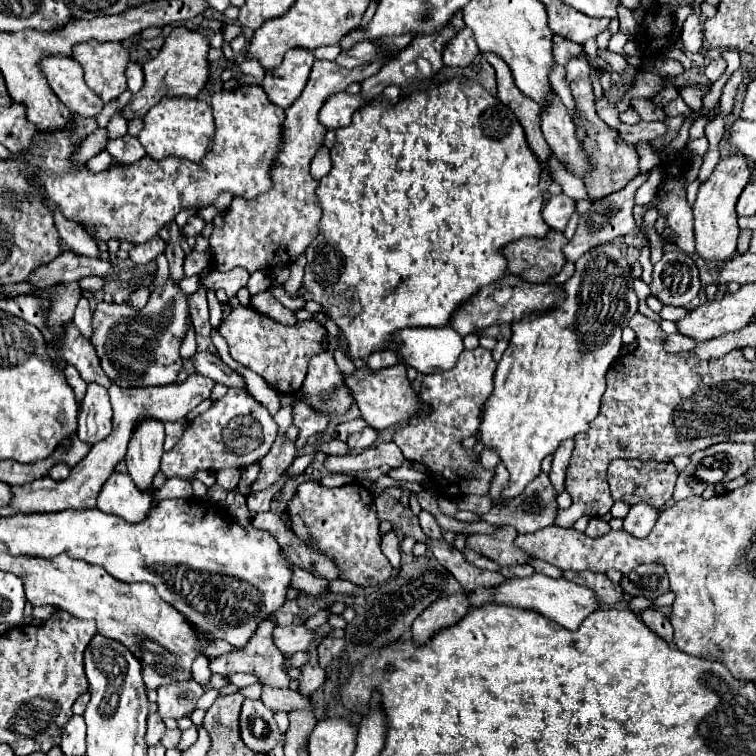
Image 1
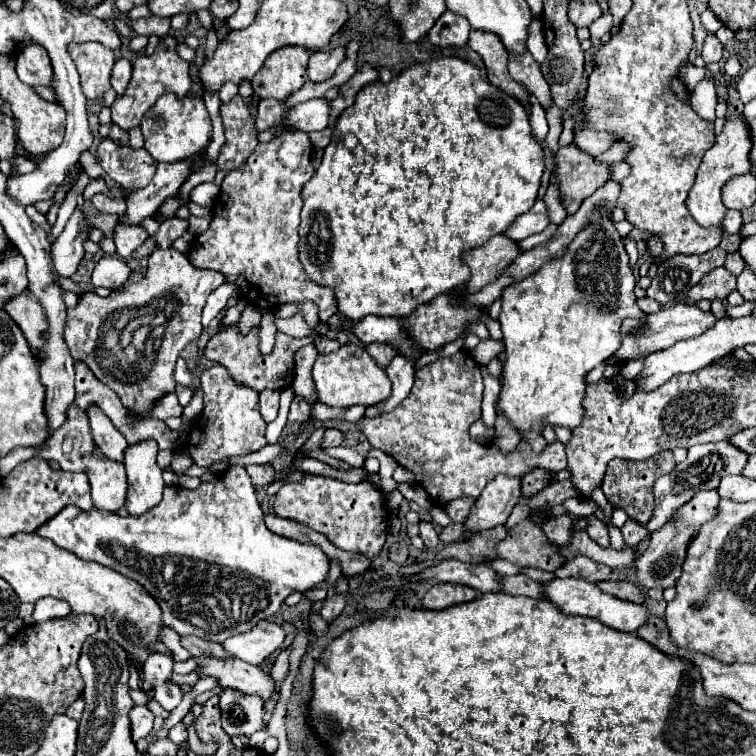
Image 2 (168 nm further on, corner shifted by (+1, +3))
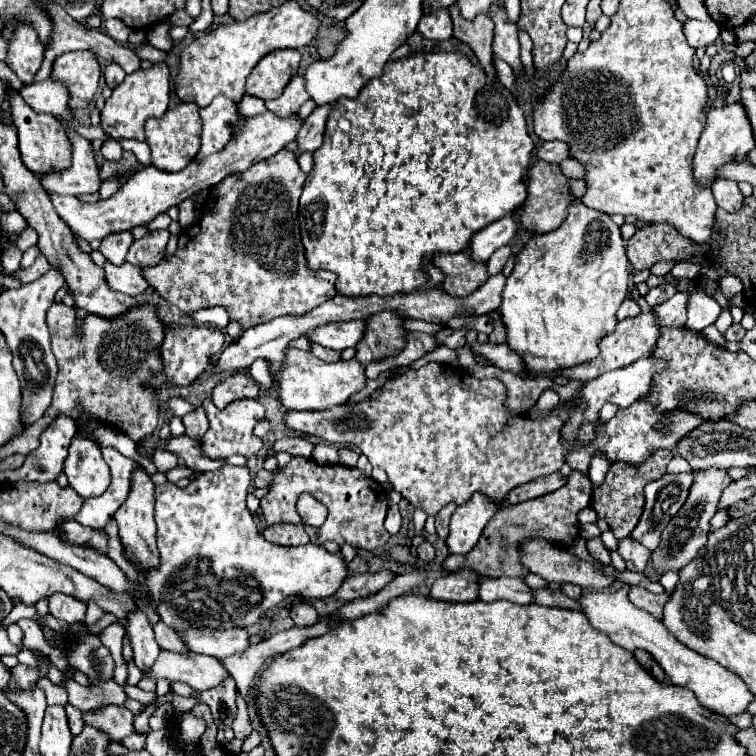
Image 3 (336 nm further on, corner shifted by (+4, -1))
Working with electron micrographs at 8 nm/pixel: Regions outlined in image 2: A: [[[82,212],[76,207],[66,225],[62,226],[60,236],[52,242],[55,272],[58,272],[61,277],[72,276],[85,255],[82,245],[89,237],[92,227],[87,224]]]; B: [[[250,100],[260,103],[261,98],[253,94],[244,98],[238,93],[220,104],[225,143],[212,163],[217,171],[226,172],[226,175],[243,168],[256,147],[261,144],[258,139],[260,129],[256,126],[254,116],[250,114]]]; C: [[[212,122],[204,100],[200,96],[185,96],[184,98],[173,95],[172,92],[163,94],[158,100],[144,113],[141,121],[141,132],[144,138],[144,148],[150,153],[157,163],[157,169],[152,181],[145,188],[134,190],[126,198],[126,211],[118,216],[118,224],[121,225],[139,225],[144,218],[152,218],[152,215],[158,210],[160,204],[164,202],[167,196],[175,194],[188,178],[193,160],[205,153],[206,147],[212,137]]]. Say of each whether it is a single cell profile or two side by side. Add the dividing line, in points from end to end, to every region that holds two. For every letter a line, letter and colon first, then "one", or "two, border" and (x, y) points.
A: one
B: one
C: two, border (197, 156), (194, 155), (186, 159), (157, 163)

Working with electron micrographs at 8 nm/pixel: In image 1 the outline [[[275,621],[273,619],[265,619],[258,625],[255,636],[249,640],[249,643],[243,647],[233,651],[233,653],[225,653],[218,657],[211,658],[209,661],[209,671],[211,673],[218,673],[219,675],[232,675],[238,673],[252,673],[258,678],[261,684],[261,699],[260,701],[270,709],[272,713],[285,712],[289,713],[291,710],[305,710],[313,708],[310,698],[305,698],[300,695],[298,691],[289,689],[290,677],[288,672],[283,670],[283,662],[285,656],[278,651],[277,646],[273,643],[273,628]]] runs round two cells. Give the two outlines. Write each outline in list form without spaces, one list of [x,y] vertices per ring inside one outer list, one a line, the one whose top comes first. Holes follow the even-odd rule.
[[[273,619],[261,621],[255,632],[255,636],[249,640],[249,643],[247,643],[243,649],[211,658],[209,661],[209,671],[223,676],[232,675],[234,673],[252,673],[252,675],[258,678],[259,684],[266,684],[266,686],[271,686],[272,688],[288,689],[290,677],[288,672],[283,670],[285,656],[278,651],[276,644],[273,643],[272,634],[274,624],[275,621],[273,621]]]
[[[261,684],[260,701],[270,709],[272,713],[285,712],[289,713],[291,710],[305,710],[313,708],[310,698],[305,698],[300,695],[298,691],[291,689],[280,689]]]

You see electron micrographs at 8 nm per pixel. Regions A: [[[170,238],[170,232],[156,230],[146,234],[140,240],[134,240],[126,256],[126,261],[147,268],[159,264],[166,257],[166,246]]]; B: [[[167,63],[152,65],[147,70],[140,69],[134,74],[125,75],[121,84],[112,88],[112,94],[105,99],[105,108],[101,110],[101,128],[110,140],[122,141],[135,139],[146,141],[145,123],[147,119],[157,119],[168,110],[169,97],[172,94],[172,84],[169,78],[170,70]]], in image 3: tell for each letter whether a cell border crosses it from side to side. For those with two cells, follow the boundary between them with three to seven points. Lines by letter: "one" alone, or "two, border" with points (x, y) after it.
A: one
B: one

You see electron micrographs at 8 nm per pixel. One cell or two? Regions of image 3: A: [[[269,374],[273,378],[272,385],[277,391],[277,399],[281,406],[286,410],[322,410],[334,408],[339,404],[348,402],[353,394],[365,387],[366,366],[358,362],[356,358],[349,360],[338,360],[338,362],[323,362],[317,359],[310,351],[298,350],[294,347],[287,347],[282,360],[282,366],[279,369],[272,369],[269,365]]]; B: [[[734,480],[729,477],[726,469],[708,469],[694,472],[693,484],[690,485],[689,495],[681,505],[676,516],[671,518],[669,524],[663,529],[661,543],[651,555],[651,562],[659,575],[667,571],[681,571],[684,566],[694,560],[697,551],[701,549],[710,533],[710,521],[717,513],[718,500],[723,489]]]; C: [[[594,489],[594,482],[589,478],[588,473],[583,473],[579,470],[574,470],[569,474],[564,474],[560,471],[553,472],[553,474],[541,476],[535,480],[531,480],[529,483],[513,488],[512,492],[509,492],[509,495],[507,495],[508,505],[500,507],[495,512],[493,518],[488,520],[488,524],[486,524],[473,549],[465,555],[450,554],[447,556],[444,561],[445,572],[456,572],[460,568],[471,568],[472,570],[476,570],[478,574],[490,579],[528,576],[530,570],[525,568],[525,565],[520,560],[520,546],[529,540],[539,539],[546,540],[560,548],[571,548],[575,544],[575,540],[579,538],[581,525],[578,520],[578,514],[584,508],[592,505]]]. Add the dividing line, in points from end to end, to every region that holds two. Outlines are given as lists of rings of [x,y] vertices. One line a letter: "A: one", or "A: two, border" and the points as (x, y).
A: one
B: one
C: two, border (567, 474), (567, 480), (561, 487), (539, 497), (532, 497), (525, 501), (508, 505)

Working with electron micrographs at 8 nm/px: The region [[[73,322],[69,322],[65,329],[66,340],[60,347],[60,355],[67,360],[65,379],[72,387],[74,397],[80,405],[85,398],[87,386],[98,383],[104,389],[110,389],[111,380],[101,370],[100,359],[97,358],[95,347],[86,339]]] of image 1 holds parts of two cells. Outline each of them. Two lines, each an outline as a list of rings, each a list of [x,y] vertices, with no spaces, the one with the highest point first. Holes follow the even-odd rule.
[[[73,322],[65,329],[66,340],[60,347],[60,355],[68,364],[75,367],[81,379],[88,385],[98,383],[104,389],[110,389],[111,380],[101,370],[100,359],[97,358],[95,347],[86,339]]]
[[[68,364],[64,374],[67,384],[72,387],[74,391],[74,397],[76,397],[76,401],[78,401],[78,404],[80,405],[82,403],[82,399],[85,398],[87,384],[83,379],[81,379],[77,369],[71,364]]]

